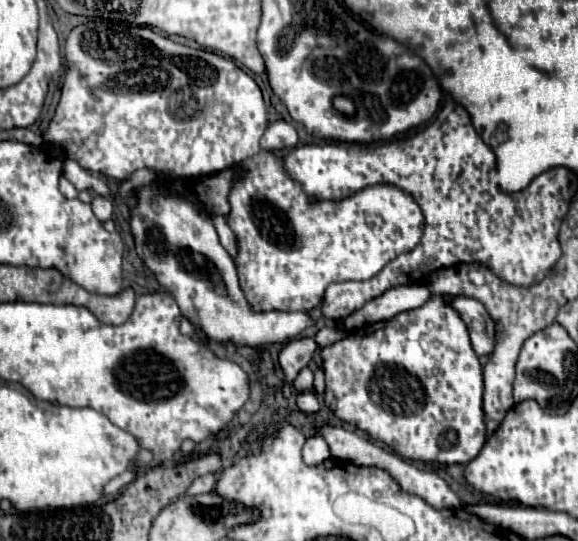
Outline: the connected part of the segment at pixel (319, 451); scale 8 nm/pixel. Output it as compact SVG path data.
M310 436L310 438L306 438L302 456L304 456L304 462L306 464L316 466L316 464L320 464L320 462L324 462L324 460L330 458L330 448L328 448L328 444L326 444L324 438Z

